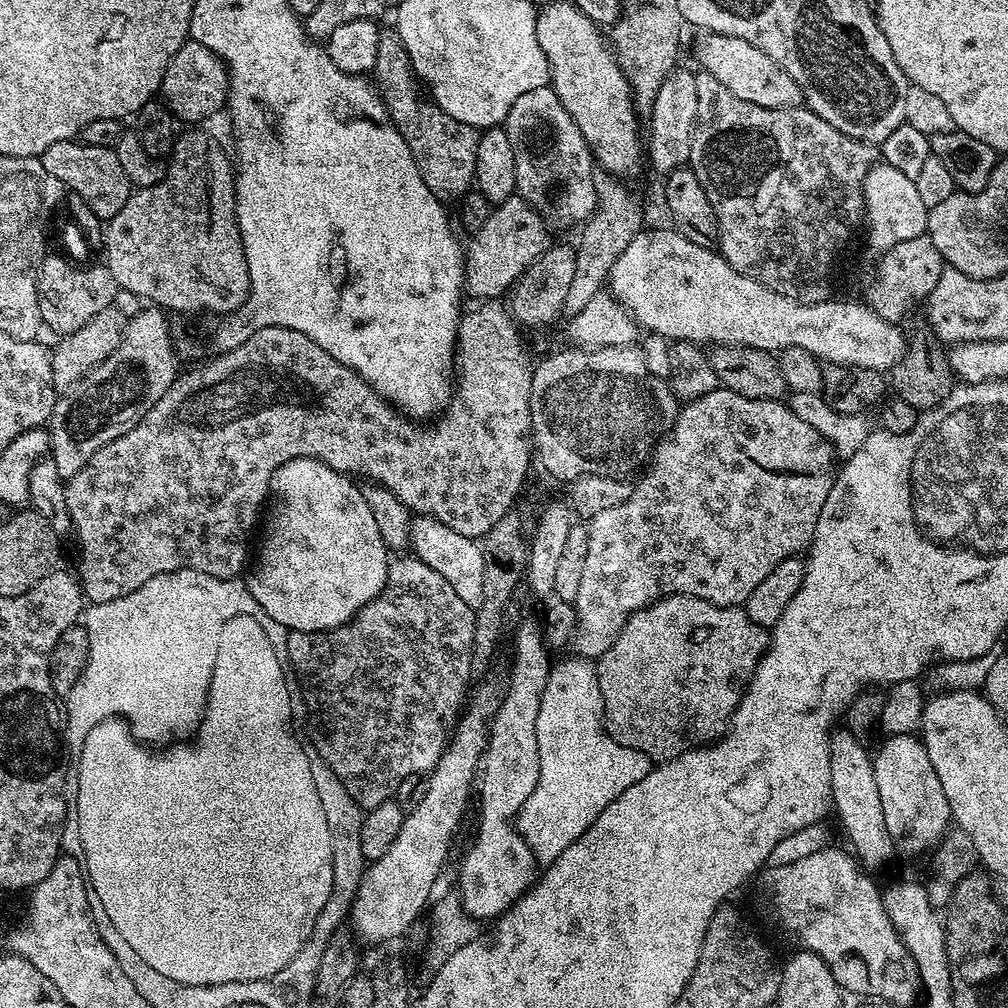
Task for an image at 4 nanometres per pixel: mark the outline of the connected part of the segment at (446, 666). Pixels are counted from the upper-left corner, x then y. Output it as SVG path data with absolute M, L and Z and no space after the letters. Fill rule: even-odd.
M411 558L412 560L388 561L388 580L384 583L384 588L379 596L375 596L361 612L357 612L347 624L341 628L331 628L329 632L294 632L289 631L286 650L288 651L288 664L291 675L294 677L294 684L300 687L300 692L304 695L304 704L308 707L308 736L312 739L315 755L323 758L334 770L334 774L346 786L350 798L359 808L369 809L374 806L382 806L382 802L393 799L402 782L402 778L411 776L424 776L431 773L432 767L438 762L438 758L444 753L444 747L452 735L456 721L462 715L465 707L464 691L468 688L468 679L472 676L474 669L474 626L476 625L476 614L473 608L466 606L462 598L454 591L454 586L442 578L430 566L426 566L423 560Z

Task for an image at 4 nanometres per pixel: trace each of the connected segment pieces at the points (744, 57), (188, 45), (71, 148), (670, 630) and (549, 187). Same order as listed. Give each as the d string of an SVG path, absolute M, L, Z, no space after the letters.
M710 32L701 37L696 44L699 67L714 74L714 78L718 78L718 82L722 82L722 86L734 94L734 98L742 98L746 102L754 102L754 106L767 108L801 107L804 91L798 82L794 82L794 78L790 78L790 74L786 74L786 70L782 70L782 66L778 66L778 62L774 62L774 58L770 58L770 54L758 50L758 46L750 46L750 42L737 36Z
M187 39L183 46L170 58L164 68L159 95L162 103L177 121L196 126L199 120L208 120L216 111L225 107L228 98L228 70L223 60L206 46L194 39Z
M73 138L54 142L39 157L42 166L46 166L46 174L54 174L58 182L64 185L68 192L78 194L90 210L101 222L107 222L126 206L129 196L134 191L133 184L128 180L126 173L118 162L118 154L115 147L103 148L102 146L86 146L79 139Z
M666 596L663 600L655 600L654 603L638 609L635 614L628 617L622 626L614 646L610 646L610 650L606 650L606 654L602 654L595 661L598 690L602 694L604 703L604 731L611 740L621 744L623 748L633 748L636 752L646 754L656 762L673 760L676 756L681 756L684 752L691 752L694 748L717 743L720 737L727 732L732 715L736 713L736 707L744 697L744 690L748 687L749 680L756 672L757 666L760 665L764 653L768 651L769 639L769 629L763 628L758 622L751 620L747 611L740 606L724 608L721 604L711 604L693 596Z
M545 86L521 94L515 100L514 106L510 106L510 114L505 118L502 127L510 138L510 146L514 146L516 192L520 199L525 200L544 219L545 225L553 229L556 227L558 230L568 230L568 220L576 220L580 225L591 220L596 211L594 182L598 179L597 173L592 173L592 151L588 149L586 138L582 138L582 130L574 126L574 118L566 114L555 90L551 86Z

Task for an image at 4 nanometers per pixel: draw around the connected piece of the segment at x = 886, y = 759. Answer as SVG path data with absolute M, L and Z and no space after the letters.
M892 734L887 739L874 752L872 765L878 782L882 818L886 818L892 847L897 853L905 852L908 856L931 853L944 839L952 820L942 782L938 782L938 774L934 774L934 766L930 766L930 754L926 754L923 739L912 734Z

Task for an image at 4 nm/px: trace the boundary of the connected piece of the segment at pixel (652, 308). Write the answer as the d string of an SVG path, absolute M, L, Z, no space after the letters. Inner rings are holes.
M671 227L656 228L653 232L641 230L630 242L630 246L626 246L626 250L622 250L622 254L618 254L618 262L614 262L614 266L608 275L607 287L612 287L612 296L617 305L625 313L628 314L636 322L641 329L644 328L648 332L657 332L660 336L665 336L665 341L675 342L677 340L687 340L690 344L698 344L701 346L727 346L729 348L757 348L763 352L773 354L784 354L788 348L800 347L800 334L802 334L802 318L818 318L820 316L820 303L804 304L801 300L791 300L782 294L778 294L774 290L770 290L766 286L762 286L758 282L754 282L754 278L746 278L738 270L734 270L734 266L727 264L720 255L719 251L712 248L703 248L694 242L690 242L681 232L673 230Z

